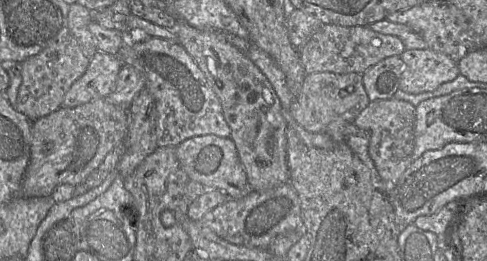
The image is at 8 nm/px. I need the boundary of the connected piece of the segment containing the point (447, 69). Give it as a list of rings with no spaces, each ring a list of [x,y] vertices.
[[[429,48],[405,50],[400,57],[404,68],[399,89],[410,94],[432,92],[460,74],[457,62]]]

